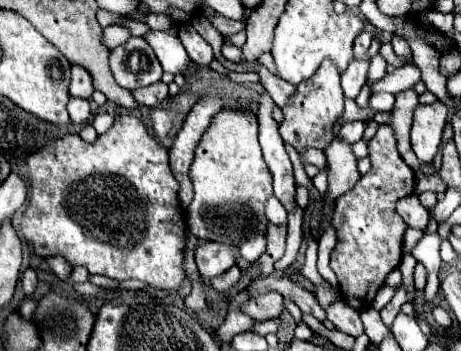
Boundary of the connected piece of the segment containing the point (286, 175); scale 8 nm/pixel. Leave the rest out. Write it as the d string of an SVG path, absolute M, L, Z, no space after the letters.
M267 92L261 94L257 118L259 118L259 142L263 148L265 162L273 174L273 188L275 196L283 204L287 212L293 212L297 208L295 202L295 180L293 180L293 166L287 156L285 144L279 134L279 124L271 118L273 100Z

